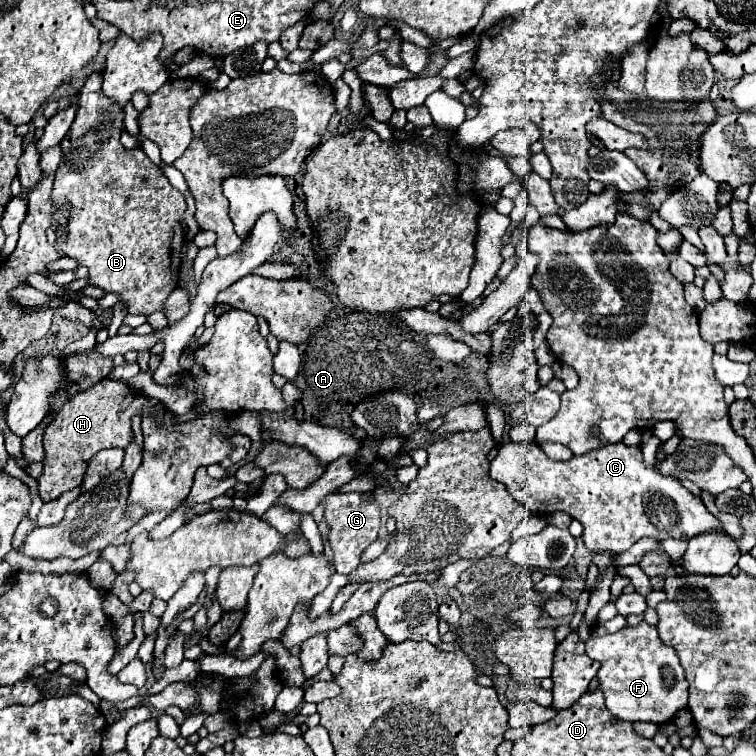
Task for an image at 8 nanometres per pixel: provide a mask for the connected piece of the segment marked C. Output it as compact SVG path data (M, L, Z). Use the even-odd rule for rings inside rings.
M509 442L499 448L499 454L491 462L489 474L493 480L501 482L507 492L517 500L523 502L531 514L549 516L553 512L565 512L571 518L583 524L583 544L587 550L607 550L607 552L625 552L643 536L653 536L657 540L665 538L691 538L695 534L707 530L719 530L719 520L707 512L701 498L693 496L687 488L681 486L679 480L663 476L657 472L655 466L643 462L643 454L639 446L625 446L623 442L605 444L595 450L585 452L583 456L573 456L571 460L559 462L545 456L545 452L535 444L517 444Z

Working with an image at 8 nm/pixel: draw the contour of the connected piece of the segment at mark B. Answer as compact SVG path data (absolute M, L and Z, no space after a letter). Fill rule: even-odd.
M103 70L89 74L85 86L79 92L79 110L75 122L61 142L63 160L55 172L53 202L55 208L71 202L73 216L67 224L67 240L57 242L55 226L47 230L47 236L51 238L53 246L59 246L59 252L69 258L77 258L83 266L89 268L89 282L93 286L99 286L105 292L117 292L121 300L127 302L131 314L149 316L157 310L163 310L167 296L179 284L179 268L185 244L185 232L181 226L185 198L169 184L159 166L155 166L143 150L127 150L121 146L119 136L125 128L123 110L103 94L101 74Z

